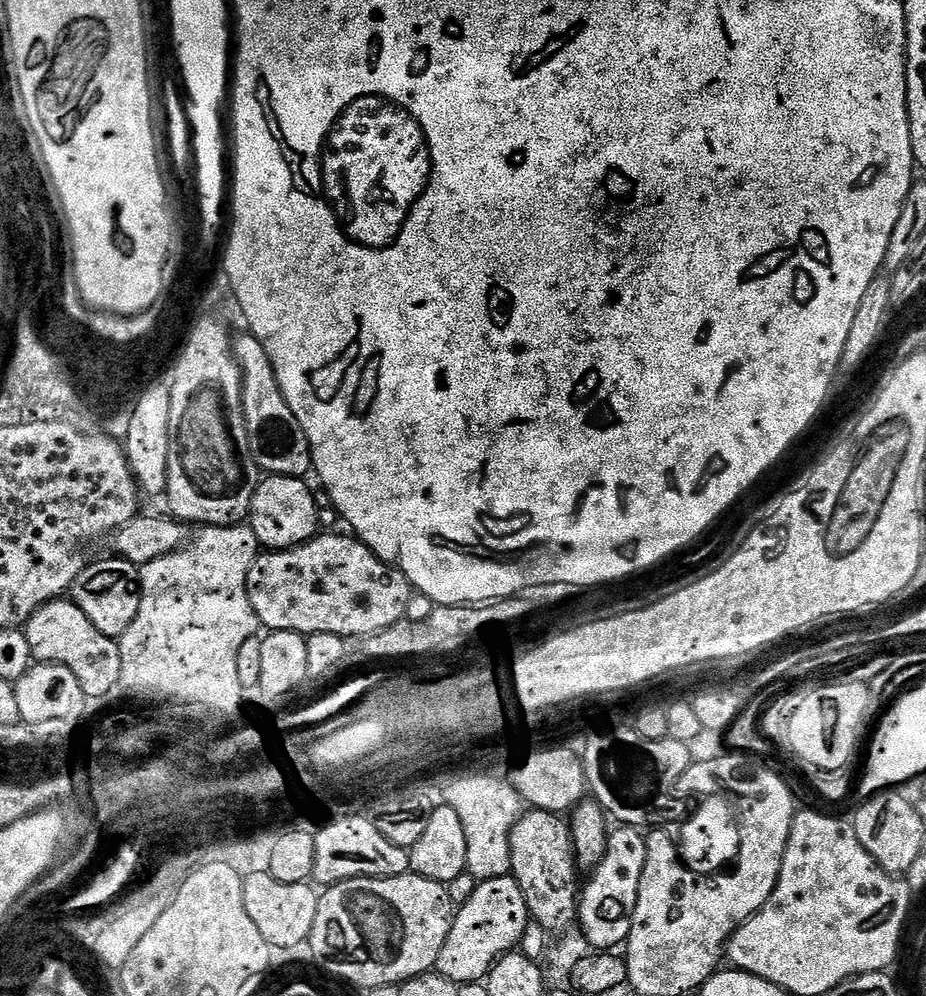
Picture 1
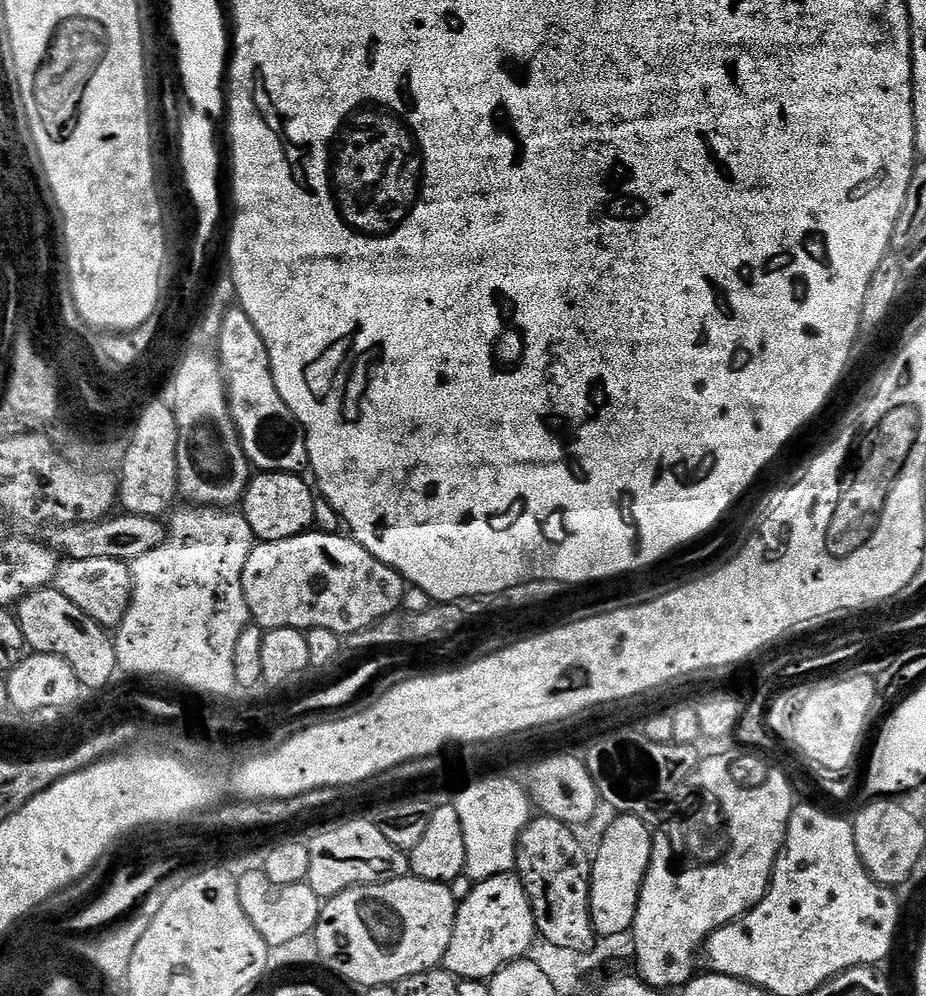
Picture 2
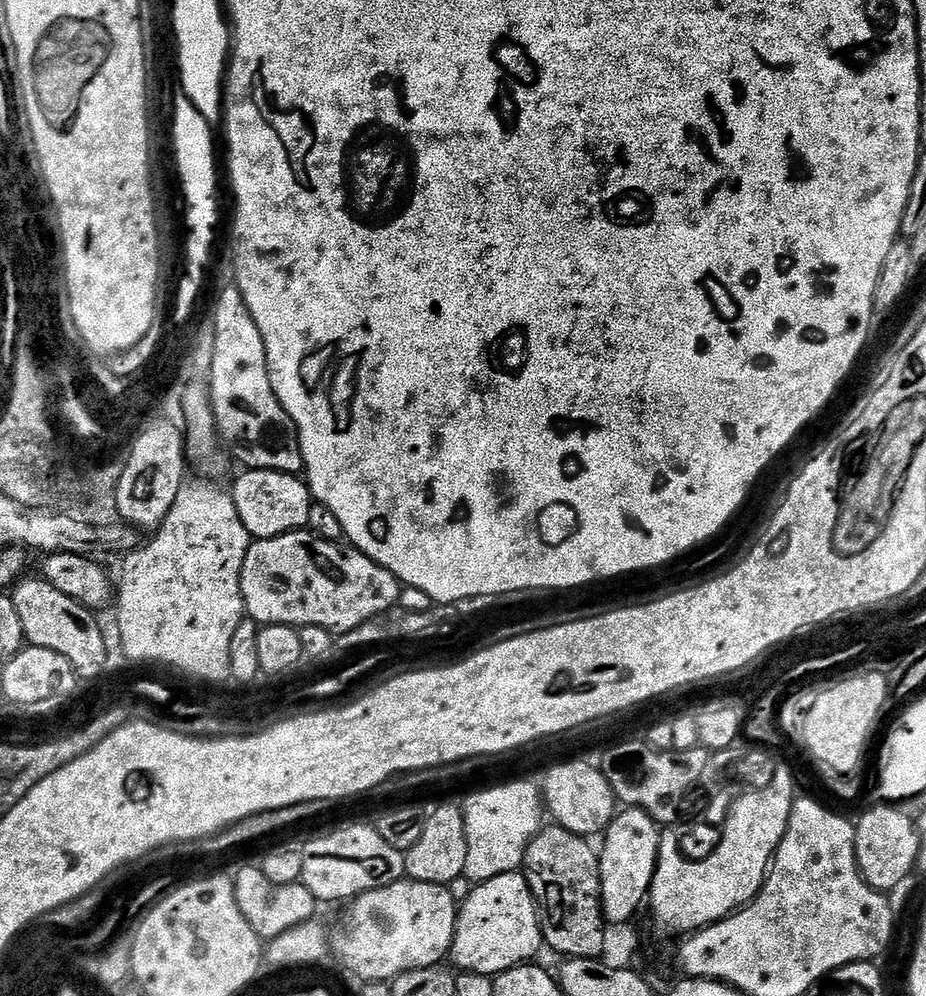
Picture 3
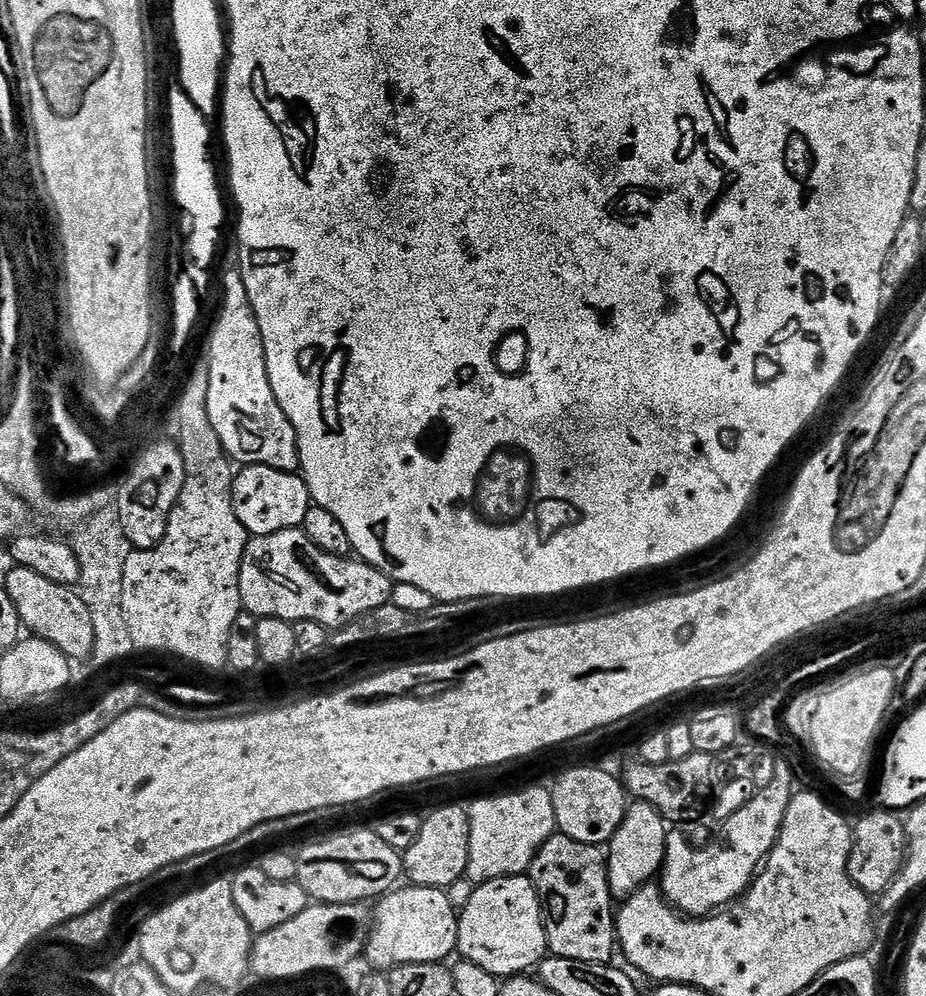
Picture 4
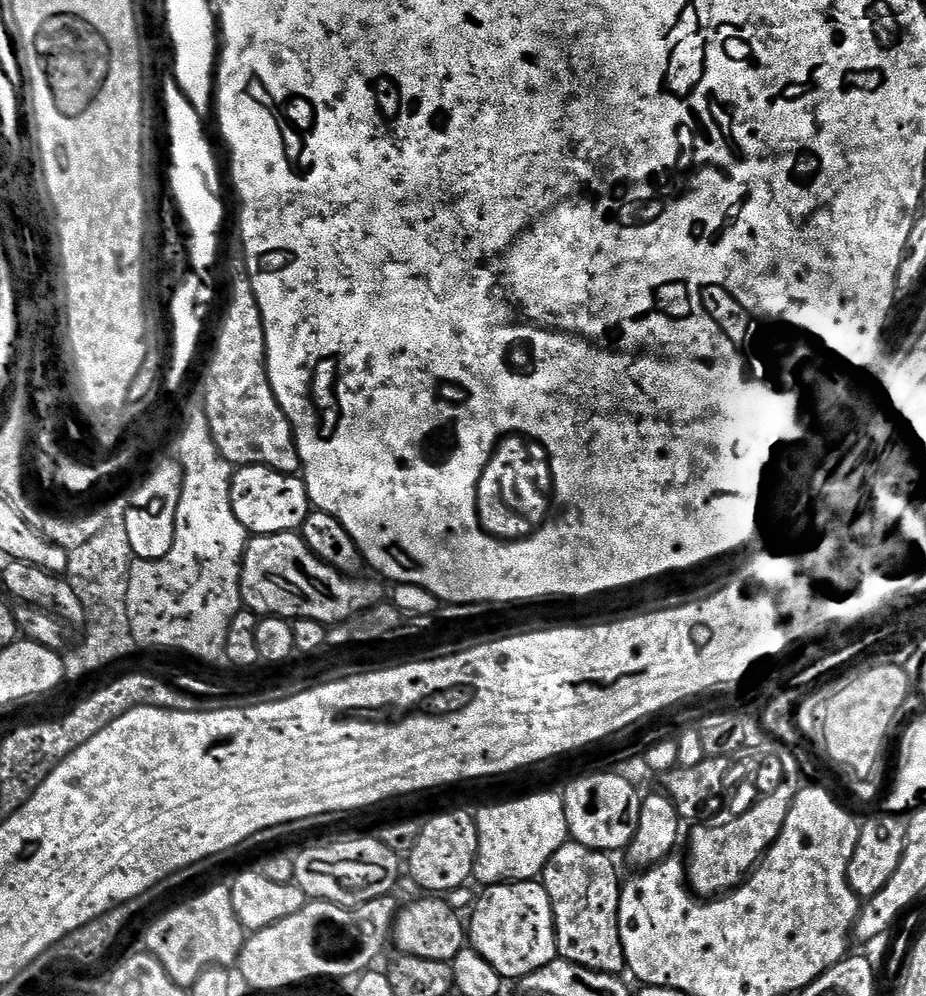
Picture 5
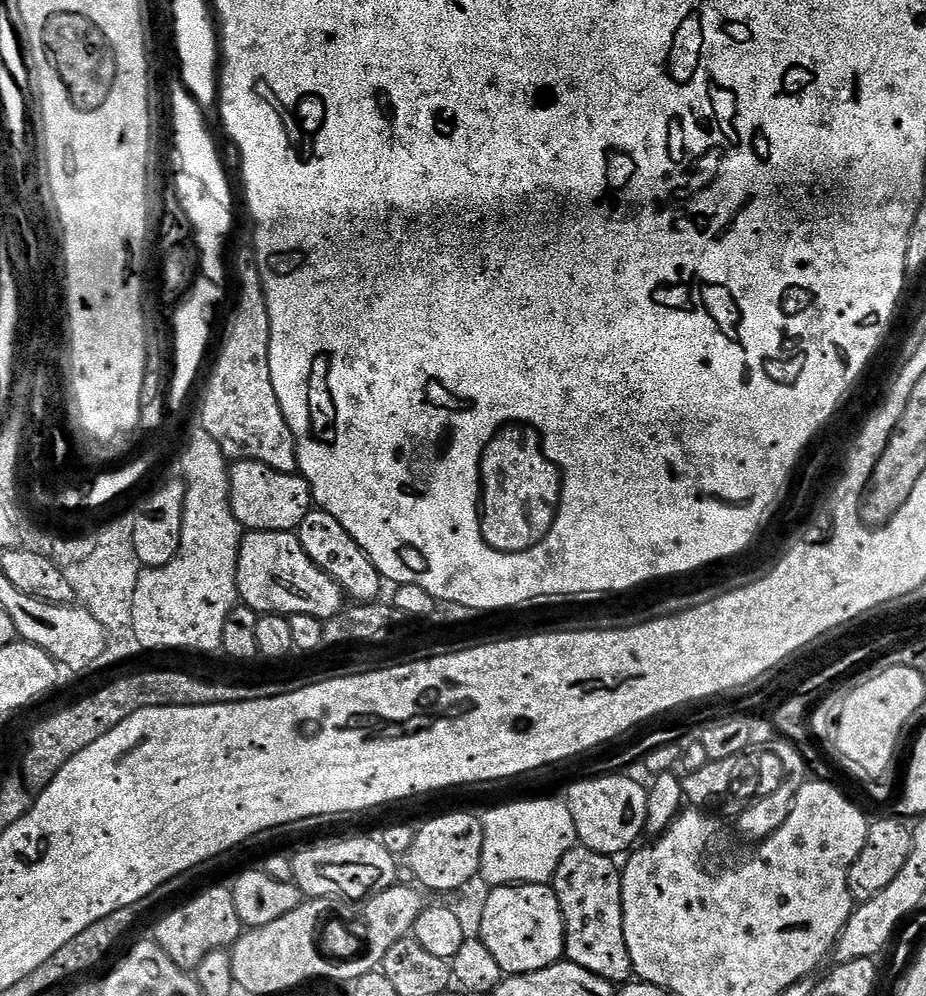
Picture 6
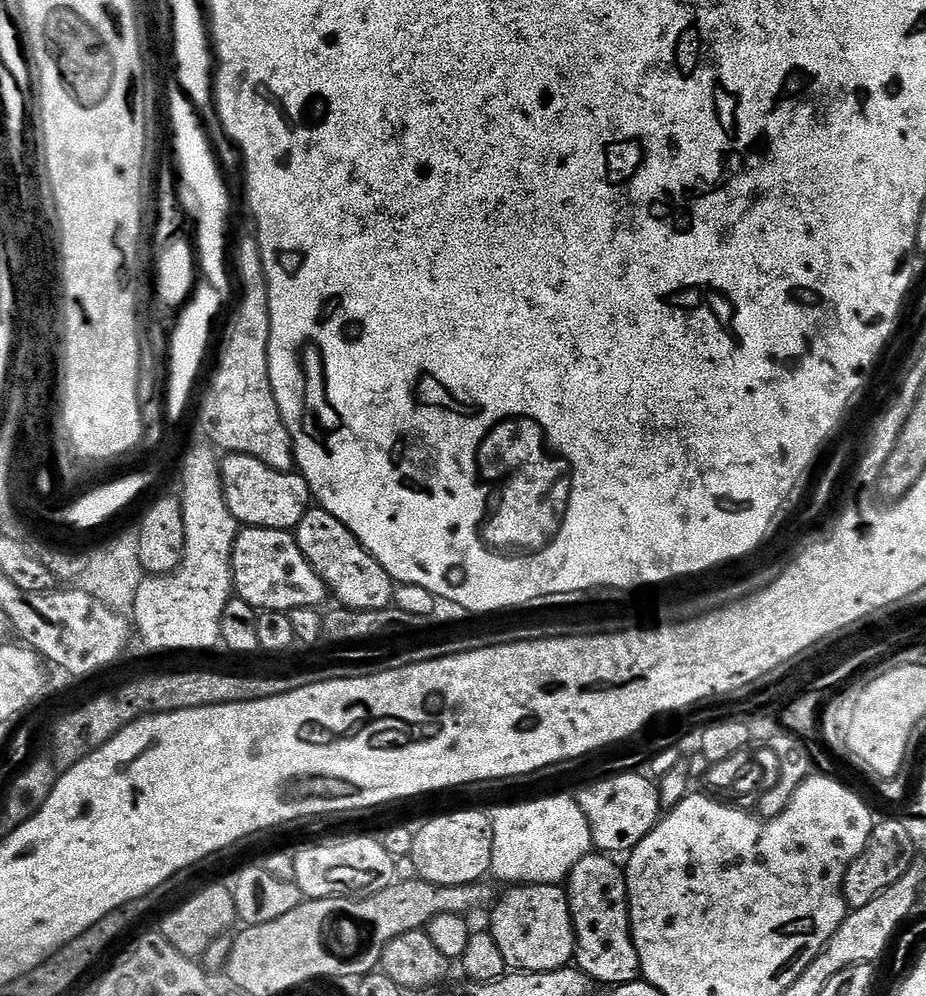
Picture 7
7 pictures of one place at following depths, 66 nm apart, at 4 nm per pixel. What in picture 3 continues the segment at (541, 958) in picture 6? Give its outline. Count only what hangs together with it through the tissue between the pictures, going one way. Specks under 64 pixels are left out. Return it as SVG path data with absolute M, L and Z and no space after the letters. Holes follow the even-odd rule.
M523 871L498 874L489 880L479 881L473 888L476 889L462 900L456 914L456 929L450 953L450 960L453 960L451 963L460 972L473 972L495 978L520 964L535 961L537 959L535 956L539 954L540 948L545 947L545 942L540 929L540 915L536 913L536 900L532 897Z

